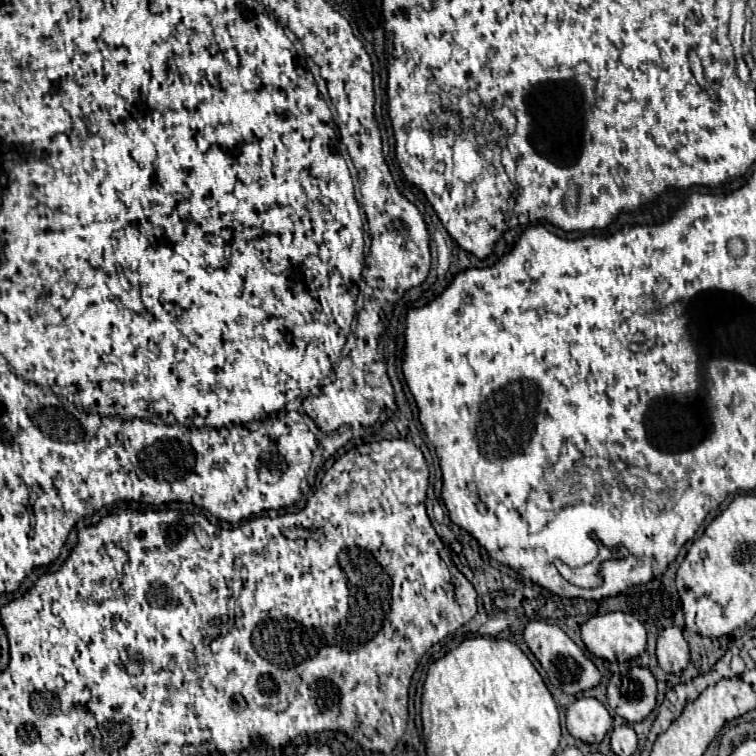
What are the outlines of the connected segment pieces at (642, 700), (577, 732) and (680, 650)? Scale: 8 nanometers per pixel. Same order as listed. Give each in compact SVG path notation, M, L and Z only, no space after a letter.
M629 667L613 675L607 687L607 703L627 723L643 721L657 701L657 683L649 669Z
M581 697L567 709L567 731L583 743L601 743L611 729L611 715L593 697Z
M679 627L663 629L657 639L657 659L663 671L681 673L689 663L689 645Z

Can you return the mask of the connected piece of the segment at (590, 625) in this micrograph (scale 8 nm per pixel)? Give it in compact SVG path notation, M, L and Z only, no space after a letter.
M615 611L591 617L581 627L587 649L607 661L629 661L639 657L647 647L647 631L633 615Z

